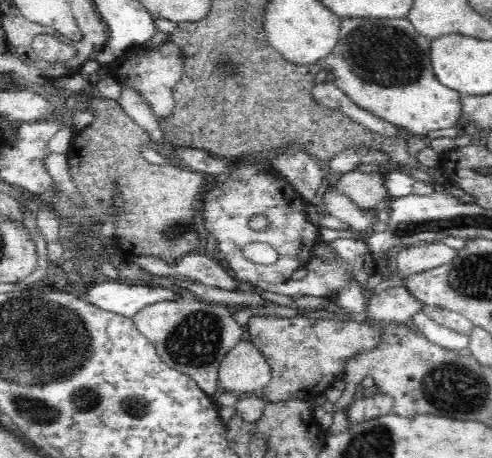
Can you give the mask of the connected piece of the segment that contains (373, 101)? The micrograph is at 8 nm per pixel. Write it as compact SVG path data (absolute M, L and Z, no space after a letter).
M344 18L341 22L339 42L325 58L325 64L335 77L334 86L353 104L399 127L407 134L423 137L433 130L454 127L462 118L460 93L446 88L435 77L430 60L430 41L417 33L407 18Z

